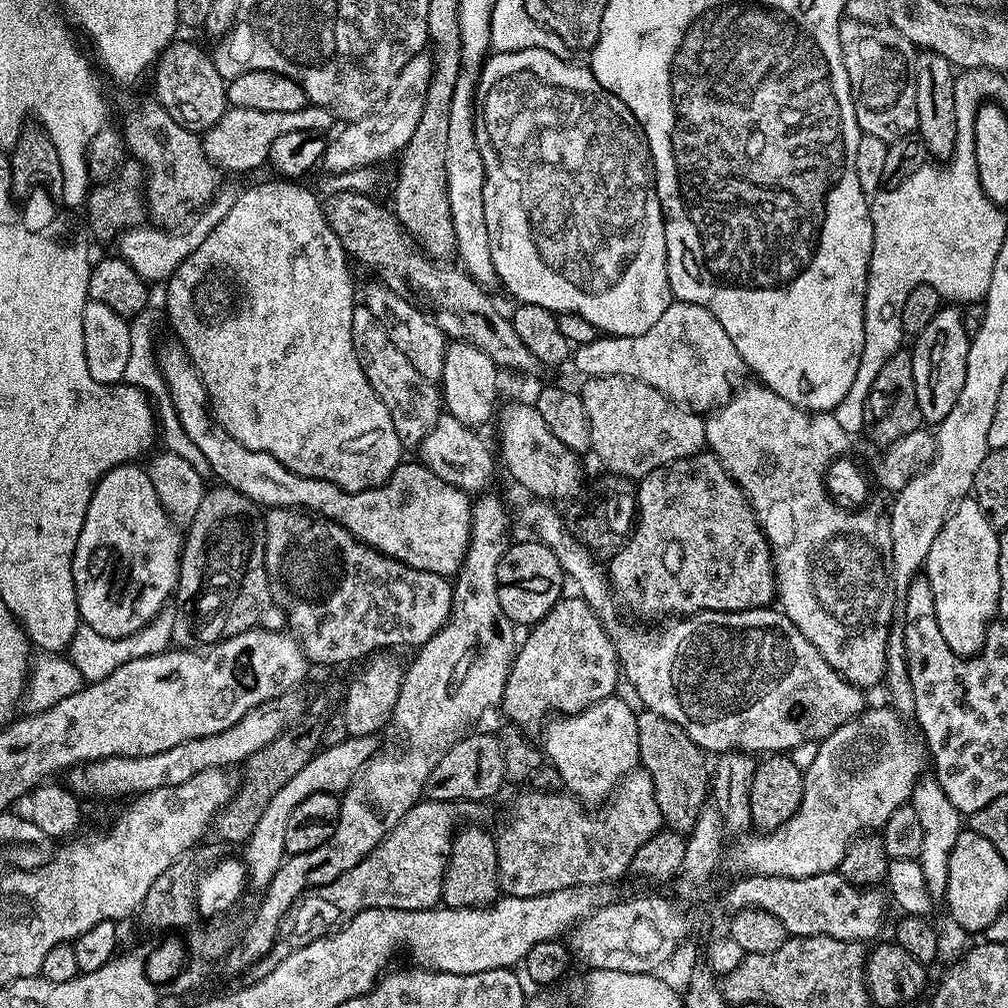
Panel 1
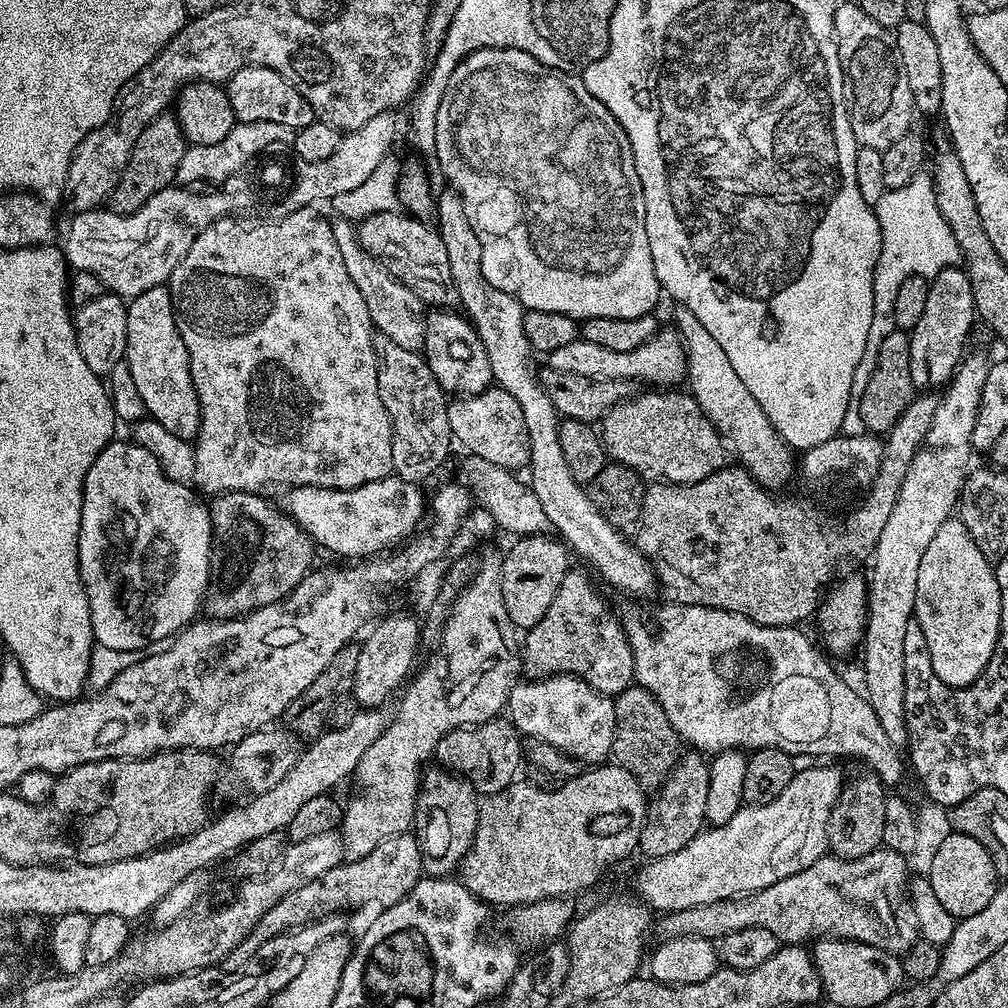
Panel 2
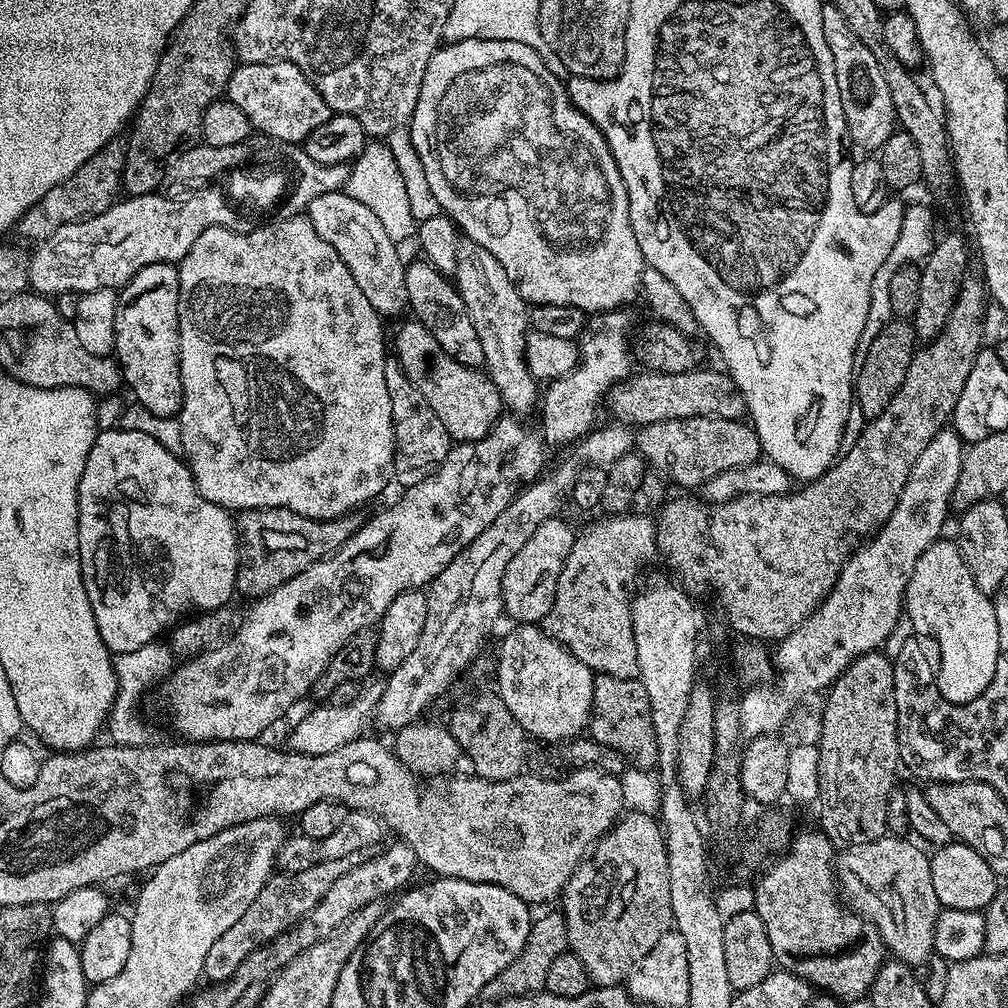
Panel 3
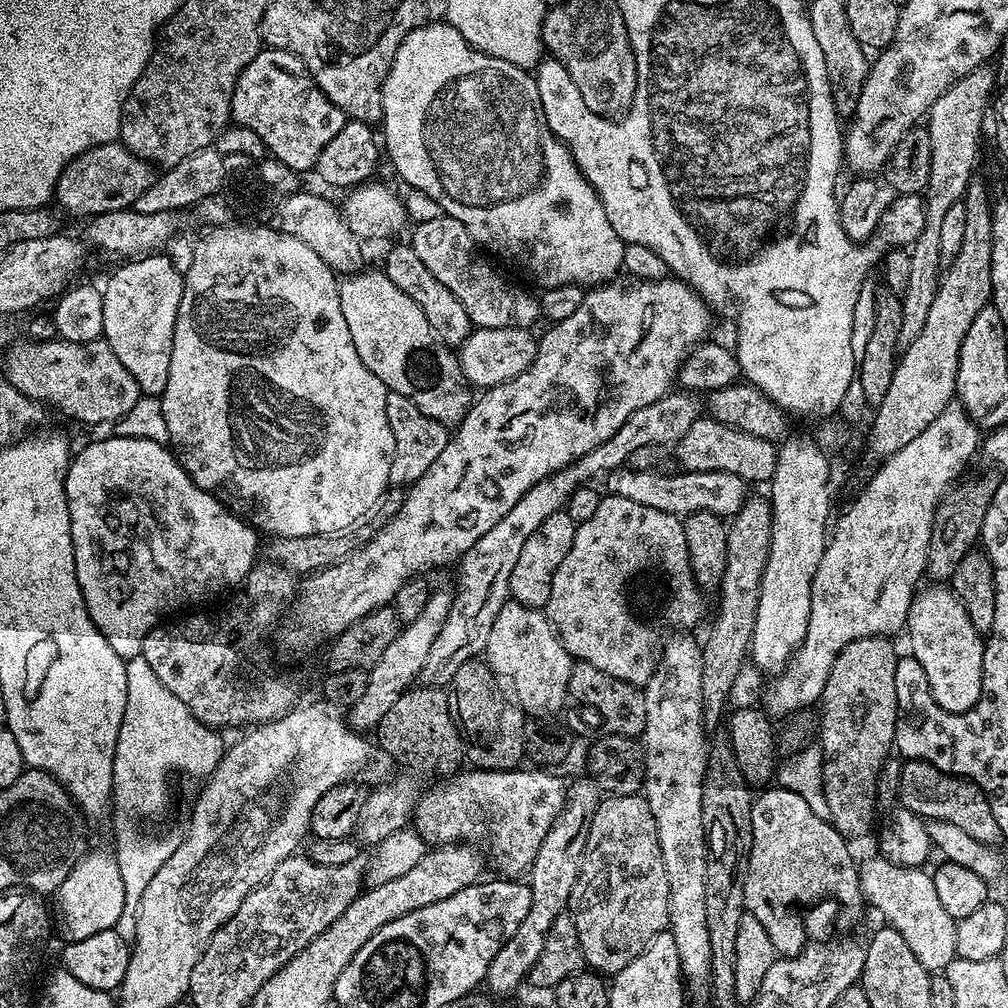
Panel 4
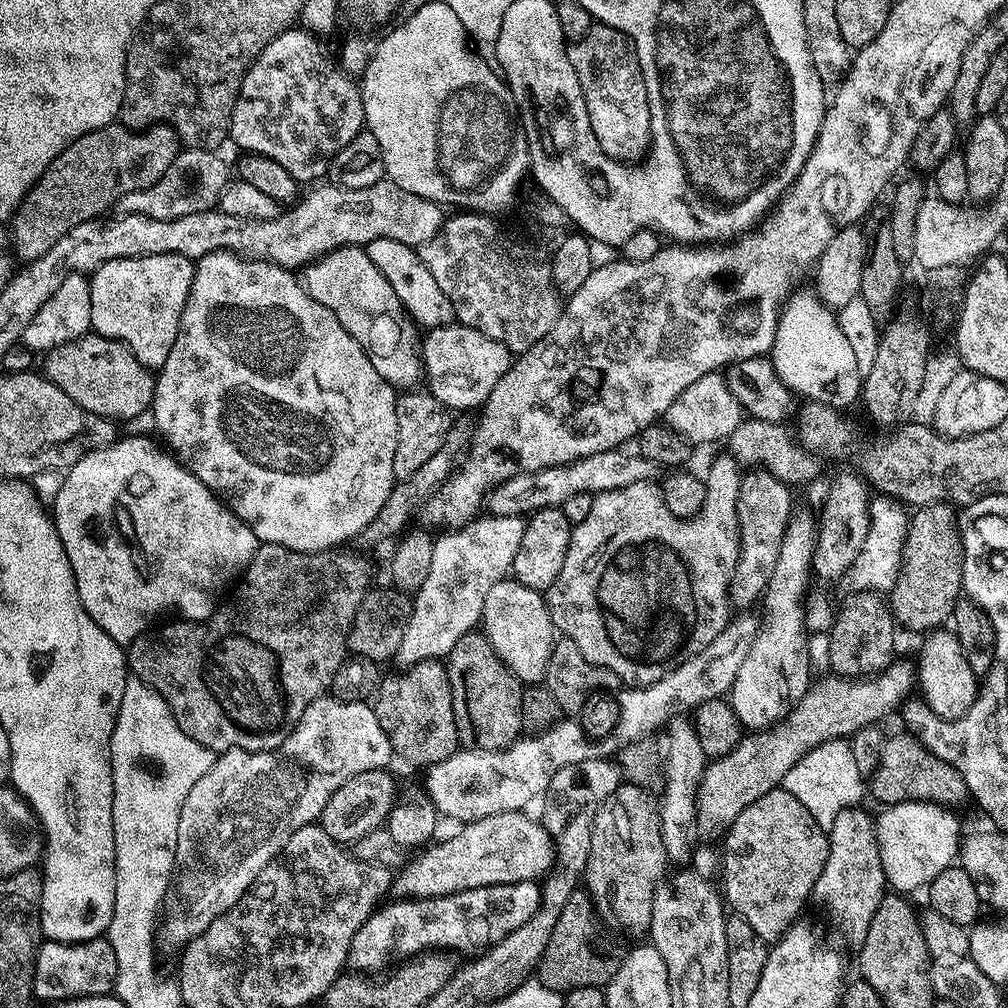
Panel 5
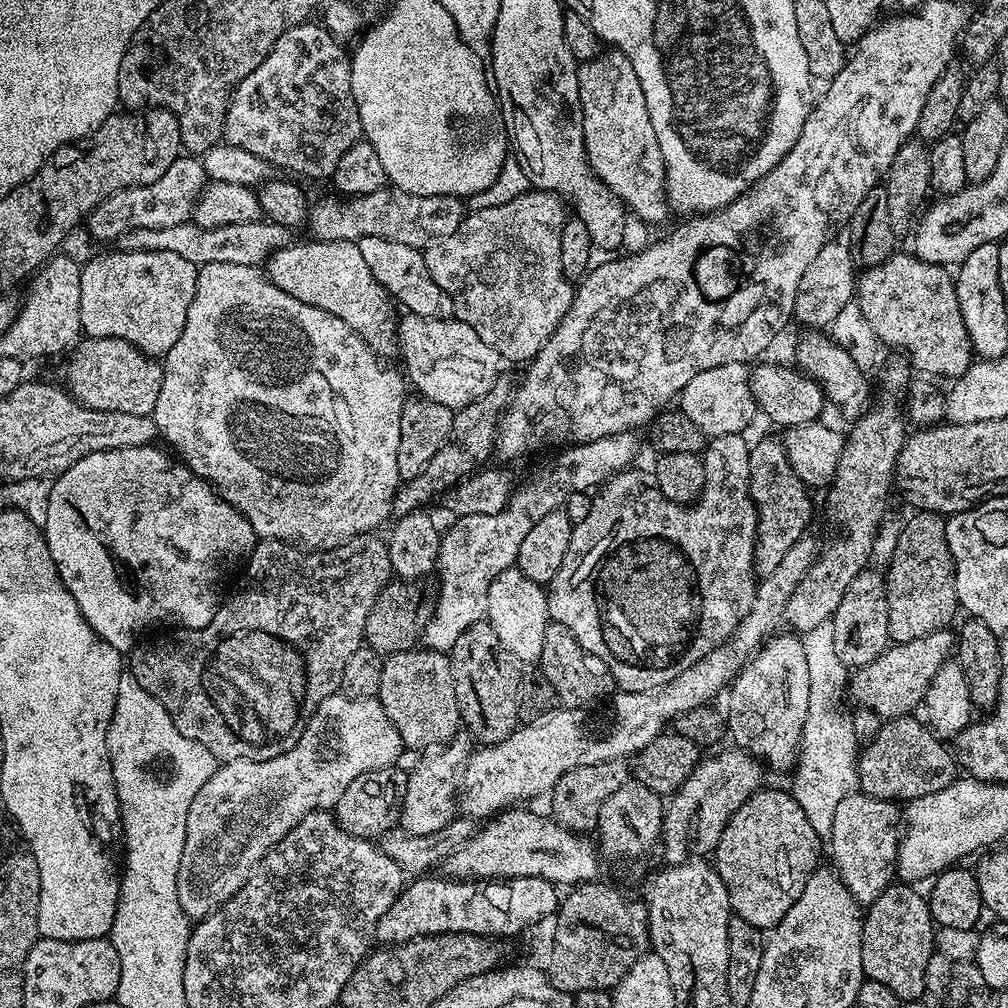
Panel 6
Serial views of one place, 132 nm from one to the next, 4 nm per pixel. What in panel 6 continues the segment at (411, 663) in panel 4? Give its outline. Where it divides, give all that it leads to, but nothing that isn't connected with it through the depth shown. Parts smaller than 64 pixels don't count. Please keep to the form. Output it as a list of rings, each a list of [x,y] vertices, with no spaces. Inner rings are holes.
[[[623,432],[617,436],[607,436],[601,440],[595,440],[589,444],[577,444],[563,449],[564,452],[548,468],[548,473],[541,480],[532,480],[515,489],[511,500],[498,514],[474,514],[453,519],[452,525],[440,537],[440,553],[436,563],[435,575],[440,576],[440,589],[436,592],[436,609],[432,617],[425,619],[422,624],[423,647],[442,652],[451,653],[454,642],[474,622],[485,619],[488,614],[488,595],[490,594],[490,582],[502,574],[502,570],[513,567],[518,558],[518,546],[522,546],[522,538],[526,538],[527,532],[534,527],[534,522],[546,518],[546,514],[557,511],[565,503],[572,492],[587,492],[596,490],[604,481],[615,476],[617,472],[623,472],[633,463],[636,456],[636,440],[632,432]]]

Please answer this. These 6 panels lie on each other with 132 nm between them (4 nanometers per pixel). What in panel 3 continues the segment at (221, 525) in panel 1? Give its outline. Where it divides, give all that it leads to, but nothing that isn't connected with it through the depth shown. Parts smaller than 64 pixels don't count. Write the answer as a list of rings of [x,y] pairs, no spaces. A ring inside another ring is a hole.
[[[246,508],[235,517],[238,533],[236,592],[259,598],[290,582],[314,562],[331,556],[364,525],[365,513],[353,510],[339,520],[311,520],[285,508]]]

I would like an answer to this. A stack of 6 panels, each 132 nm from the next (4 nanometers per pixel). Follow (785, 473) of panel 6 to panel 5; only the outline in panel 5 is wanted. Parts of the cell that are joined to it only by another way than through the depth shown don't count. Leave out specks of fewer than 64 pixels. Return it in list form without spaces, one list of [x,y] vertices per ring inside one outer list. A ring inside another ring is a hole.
[[[748,470],[740,477],[738,486],[738,522],[740,523],[740,553],[734,572],[728,583],[728,599],[733,609],[748,610],[752,603],[764,595],[774,566],[778,566],[778,554],[782,550],[782,538],[790,522],[794,505],[793,489],[783,484],[774,474],[763,470]]]

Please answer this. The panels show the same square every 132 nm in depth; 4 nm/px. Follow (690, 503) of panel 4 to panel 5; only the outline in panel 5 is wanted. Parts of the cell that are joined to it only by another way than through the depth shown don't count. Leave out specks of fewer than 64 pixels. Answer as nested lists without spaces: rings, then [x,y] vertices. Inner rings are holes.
[[[611,448],[610,450],[602,450],[598,454],[590,454],[586,458],[578,458],[573,464],[563,464],[562,466],[554,466],[537,472],[517,473],[488,493],[486,497],[487,511],[494,516],[523,517],[525,514],[531,514],[543,508],[562,508],[566,500],[573,497],[574,494],[586,494],[587,492],[595,494],[606,490],[618,490],[622,486],[634,486],[636,482],[646,483],[651,481],[653,479],[652,472],[657,471],[658,465],[638,454],[632,453],[631,456],[630,453],[624,451],[628,450]]]

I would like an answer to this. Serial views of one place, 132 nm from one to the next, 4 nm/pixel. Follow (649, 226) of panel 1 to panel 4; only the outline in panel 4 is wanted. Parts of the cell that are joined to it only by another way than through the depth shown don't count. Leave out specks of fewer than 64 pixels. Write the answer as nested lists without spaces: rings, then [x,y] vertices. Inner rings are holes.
[[[433,22],[414,29],[404,39],[402,46],[398,46],[394,54],[394,62],[386,74],[380,93],[382,94],[382,129],[384,128],[382,148],[387,159],[388,156],[392,159],[397,174],[405,180],[404,184],[407,187],[417,188],[432,198],[440,205],[443,215],[458,218],[481,249],[487,250],[493,257],[501,256],[512,264],[520,264],[544,290],[567,284],[599,286],[617,279],[616,271],[619,273],[624,267],[625,243],[614,230],[614,226],[610,226],[610,218],[606,218],[606,210],[602,206],[599,194],[592,189],[588,179],[580,172],[575,158],[568,151],[568,145],[558,140],[548,129],[548,124],[544,121],[542,102],[538,98],[536,77],[531,71],[519,68],[513,62],[479,52],[468,44],[466,38],[454,26],[447,22]]]

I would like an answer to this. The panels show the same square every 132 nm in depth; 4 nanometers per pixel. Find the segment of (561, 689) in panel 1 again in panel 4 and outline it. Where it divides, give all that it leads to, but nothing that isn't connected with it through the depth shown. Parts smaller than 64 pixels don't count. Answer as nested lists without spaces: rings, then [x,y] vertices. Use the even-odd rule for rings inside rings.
[[[605,495],[598,502],[598,510],[594,516],[576,526],[574,546],[570,546],[566,558],[562,558],[562,566],[558,566],[558,571],[554,573],[554,582],[550,582],[546,615],[548,623],[556,632],[556,637],[562,642],[564,649],[572,655],[573,661],[590,662],[590,666],[598,666],[598,670],[606,670],[606,674],[614,674],[614,678],[622,678],[622,682],[643,686],[647,684],[650,674],[656,669],[656,661],[660,659],[662,641],[665,639],[664,631],[667,628],[692,630],[688,628],[694,627],[704,616],[704,599],[705,593],[698,587],[690,570],[690,554],[686,550],[686,534],[681,517],[671,516],[662,510],[654,510],[654,506],[642,506],[642,502],[630,502],[630,498]]]

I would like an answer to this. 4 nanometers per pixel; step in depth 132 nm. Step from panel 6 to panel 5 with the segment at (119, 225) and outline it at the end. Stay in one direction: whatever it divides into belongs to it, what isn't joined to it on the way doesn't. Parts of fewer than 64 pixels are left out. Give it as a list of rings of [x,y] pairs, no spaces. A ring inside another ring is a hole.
[[[185,147],[174,158],[174,162],[170,162],[170,170],[166,170],[166,174],[162,174],[154,186],[126,194],[116,203],[115,211],[159,220],[186,218],[186,214],[213,211],[219,205],[220,195],[230,183],[230,164],[216,155],[220,154],[207,148]]]

